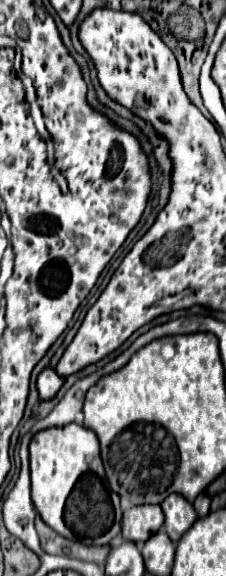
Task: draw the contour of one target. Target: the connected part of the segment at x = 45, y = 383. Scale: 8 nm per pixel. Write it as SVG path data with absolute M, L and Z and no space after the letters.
M44 368L42 374L38 376L38 392L40 392L40 400L50 400L56 396L56 392L60 390L60 386L64 384L64 378L58 376L58 372L54 368Z

